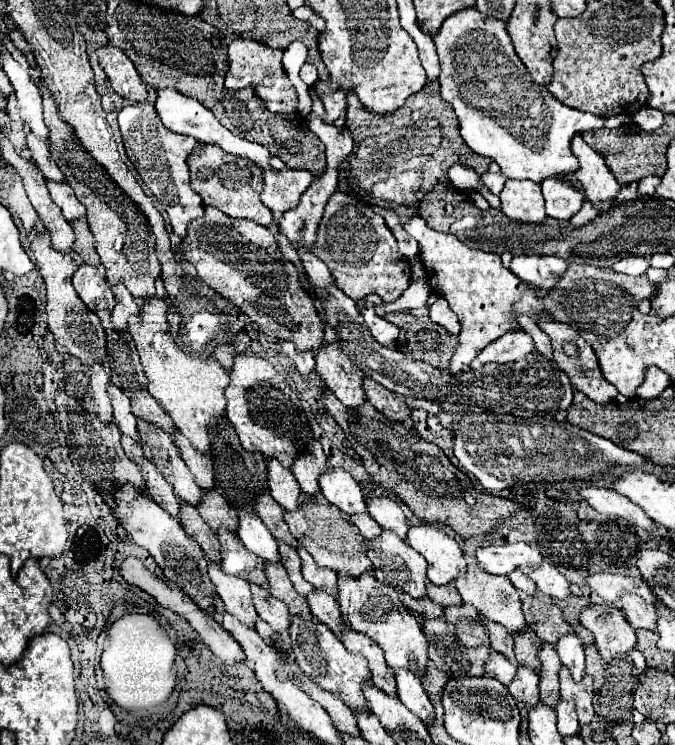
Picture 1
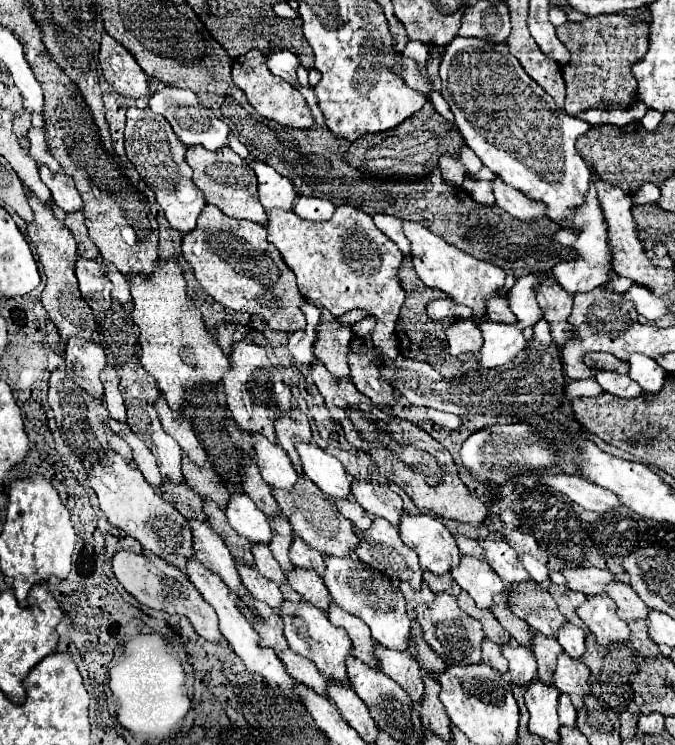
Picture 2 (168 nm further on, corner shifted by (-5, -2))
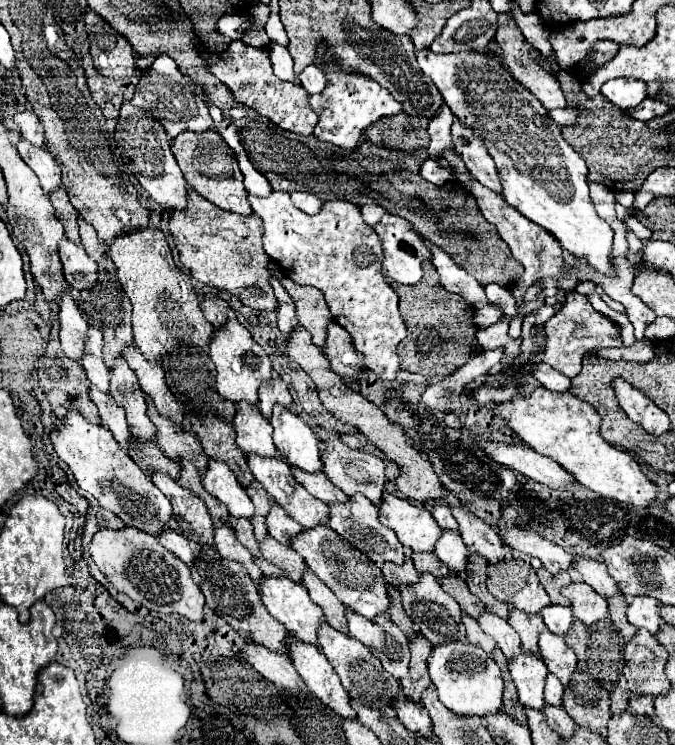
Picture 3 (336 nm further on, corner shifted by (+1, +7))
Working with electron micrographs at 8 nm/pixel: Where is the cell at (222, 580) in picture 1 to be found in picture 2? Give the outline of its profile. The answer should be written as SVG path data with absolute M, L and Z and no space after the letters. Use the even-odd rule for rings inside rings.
M190 521L190 529L194 533L194 555L202 565L208 565L208 569L218 575L230 591L240 595L242 581L240 575L236 573L236 563L220 539L220 535L202 521Z

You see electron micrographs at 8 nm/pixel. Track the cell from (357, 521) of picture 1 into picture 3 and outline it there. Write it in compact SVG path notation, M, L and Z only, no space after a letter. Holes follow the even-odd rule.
M292 468L292 476L294 480L298 480L298 484L302 484L314 498L326 502L326 504L332 504L332 502L346 502L346 494L342 490L338 490L326 476L324 472L302 472L300 468Z

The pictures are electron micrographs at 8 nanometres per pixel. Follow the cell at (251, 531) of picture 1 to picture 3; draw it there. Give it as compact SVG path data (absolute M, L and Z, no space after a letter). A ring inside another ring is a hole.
M210 458L208 468L200 476L202 476L202 486L214 498L226 504L230 516L250 518L254 514L254 504L250 502L244 488L238 484L234 472L226 464Z

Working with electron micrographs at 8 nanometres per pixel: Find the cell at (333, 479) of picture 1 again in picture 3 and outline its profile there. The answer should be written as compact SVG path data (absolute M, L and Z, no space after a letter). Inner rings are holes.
M276 404L272 408L270 424L274 426L274 444L288 464L302 468L304 472L322 472L318 440L298 414Z

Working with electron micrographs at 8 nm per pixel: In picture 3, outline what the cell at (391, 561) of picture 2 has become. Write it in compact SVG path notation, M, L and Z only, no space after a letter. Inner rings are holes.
M362 494L350 496L346 504L330 504L330 528L334 528L342 538L346 538L352 546L356 546L378 566L384 562L394 562L394 564L404 562L404 548L396 538L394 530L380 524L378 508Z

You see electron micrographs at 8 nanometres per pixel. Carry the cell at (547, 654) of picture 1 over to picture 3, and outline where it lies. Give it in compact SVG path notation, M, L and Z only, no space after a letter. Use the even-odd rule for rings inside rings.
M510 606L508 622L520 634L522 648L526 652L538 654L538 634L546 628L544 620L538 614L524 614L522 610L516 610L516 608Z

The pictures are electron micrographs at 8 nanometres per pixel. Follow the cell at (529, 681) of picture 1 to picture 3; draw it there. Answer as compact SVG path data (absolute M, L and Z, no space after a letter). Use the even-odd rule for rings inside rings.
M484 610L482 616L478 618L478 624L486 634L490 634L496 640L498 648L504 652L504 656L508 660L522 652L522 644L518 640L518 634L514 632L514 628L504 618L494 616L490 610Z

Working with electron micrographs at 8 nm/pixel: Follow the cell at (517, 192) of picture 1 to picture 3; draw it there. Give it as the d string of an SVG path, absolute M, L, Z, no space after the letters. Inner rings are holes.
M454 120L454 124L452 124L452 142L454 142L456 154L464 160L470 174L480 184L484 184L486 188L490 188L494 192L502 192L494 160L486 152L482 140L478 136L474 136L472 128L464 126L460 120Z

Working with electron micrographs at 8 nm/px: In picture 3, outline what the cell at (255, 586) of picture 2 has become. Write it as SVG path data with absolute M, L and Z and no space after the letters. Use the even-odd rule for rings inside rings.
M214 522L214 540L216 540L216 548L218 548L218 552L220 552L222 558L238 560L240 564L244 564L244 568L248 570L250 578L254 582L260 582L260 578L262 578L260 568L254 564L250 552L238 542L238 538L234 536L234 530L232 530L230 524Z

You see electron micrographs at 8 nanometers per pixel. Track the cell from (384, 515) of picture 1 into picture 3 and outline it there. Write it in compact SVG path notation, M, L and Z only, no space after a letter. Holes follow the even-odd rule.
M332 438L332 440L322 440L320 442L320 452L322 452L322 464L324 464L324 474L332 480L334 486L338 486L344 494L354 494L360 492L364 494L372 504L380 504L382 492L384 492L384 460L372 454L366 454L362 450L346 446L342 440Z

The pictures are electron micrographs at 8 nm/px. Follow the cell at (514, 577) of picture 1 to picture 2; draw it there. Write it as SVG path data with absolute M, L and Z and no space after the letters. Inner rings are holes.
M480 541L480 545L486 551L488 565L500 575L506 587L512 587L512 583L530 581L528 571L520 565L516 551L506 541Z

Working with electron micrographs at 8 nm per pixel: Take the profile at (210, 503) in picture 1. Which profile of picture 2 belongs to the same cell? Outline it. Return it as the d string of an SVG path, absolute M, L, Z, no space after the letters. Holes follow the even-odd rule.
M188 457L182 459L182 467L184 467L184 477L186 477L186 485L198 493L202 499L212 499L220 505L220 509L226 509L228 505L228 497L232 495L220 481L218 473L212 469L210 461L206 463L206 467L196 467Z

